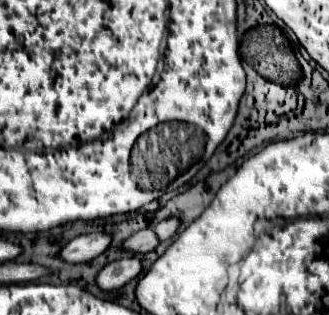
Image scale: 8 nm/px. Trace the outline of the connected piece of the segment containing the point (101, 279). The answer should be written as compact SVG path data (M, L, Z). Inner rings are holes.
M123 257L107 263L95 277L95 283L101 291L115 291L133 277L137 277L139 273L141 273L141 261L137 257Z

